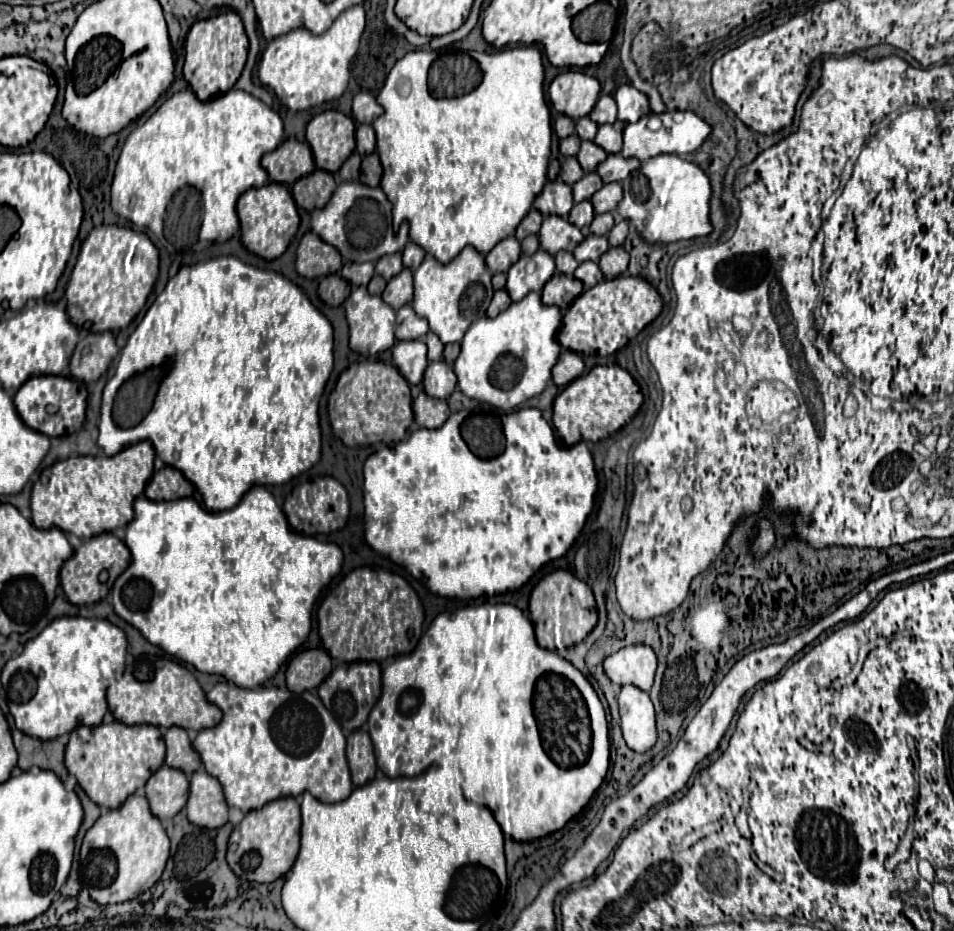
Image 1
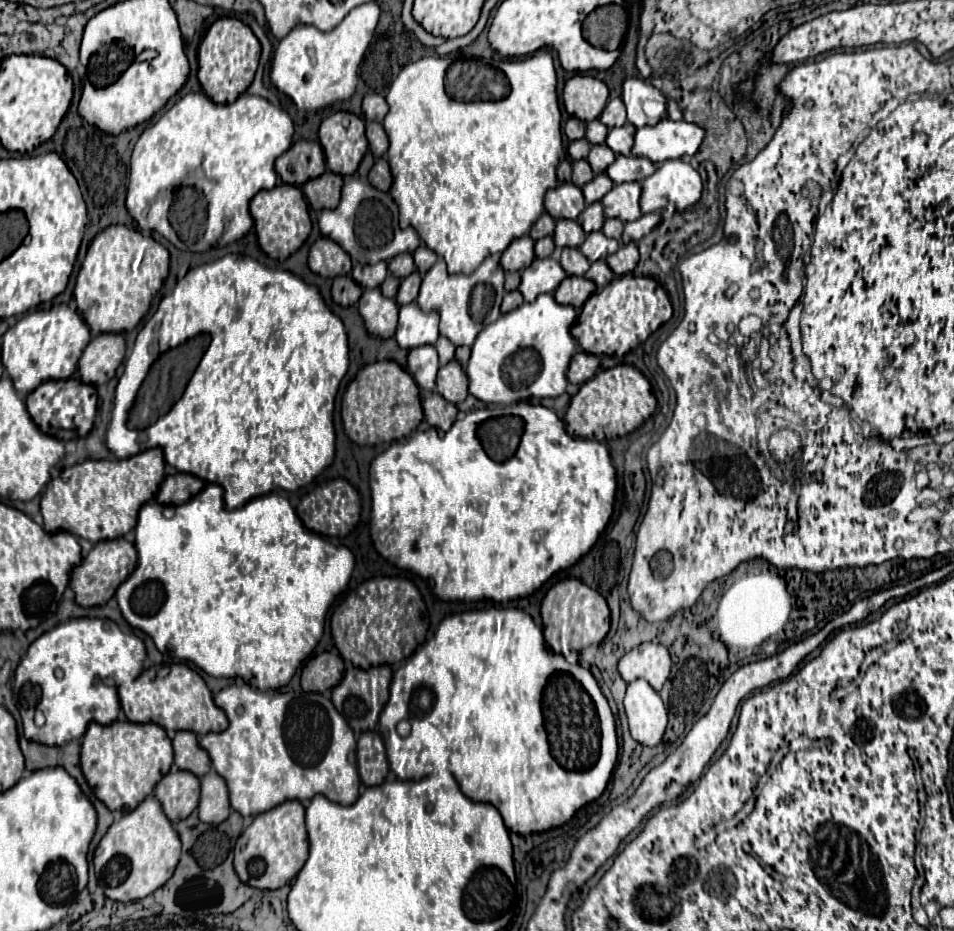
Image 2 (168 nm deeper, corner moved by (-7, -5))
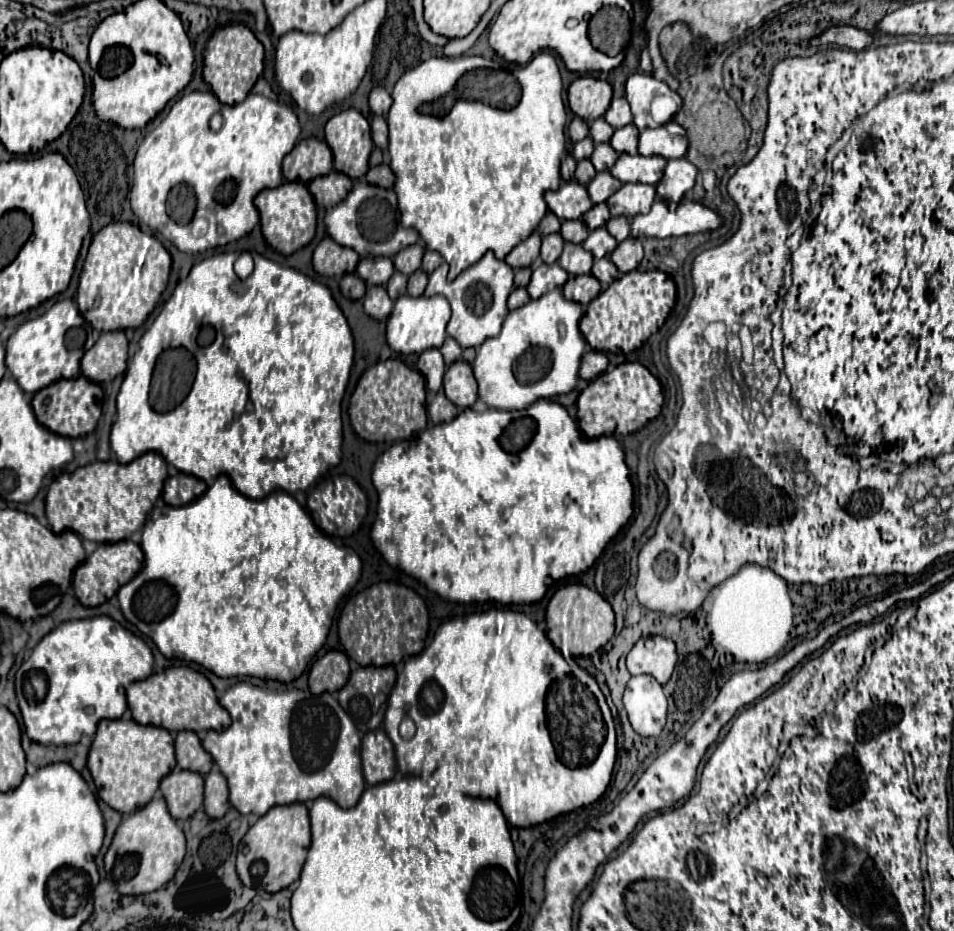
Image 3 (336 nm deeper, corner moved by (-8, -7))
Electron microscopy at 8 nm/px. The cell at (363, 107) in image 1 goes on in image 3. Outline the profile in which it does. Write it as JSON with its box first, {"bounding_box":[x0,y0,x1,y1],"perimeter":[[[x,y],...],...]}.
{"bounding_box":[370,86,392,116],"perimeter":[[[378,86],[370,92],[370,108],[372,108],[374,114],[388,116],[390,106],[392,106],[392,96],[382,86]]]}

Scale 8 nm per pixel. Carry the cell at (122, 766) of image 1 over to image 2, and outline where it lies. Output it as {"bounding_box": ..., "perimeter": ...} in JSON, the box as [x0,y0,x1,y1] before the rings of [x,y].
{"bounding_box":[81,722,173,812],"perimeter":[[[91,722],[81,746],[81,770],[87,784],[95,790],[95,796],[109,810],[131,812],[145,796],[149,796],[155,784],[169,772],[173,764],[173,748],[165,730],[157,724],[133,724],[113,722],[101,726]]]}

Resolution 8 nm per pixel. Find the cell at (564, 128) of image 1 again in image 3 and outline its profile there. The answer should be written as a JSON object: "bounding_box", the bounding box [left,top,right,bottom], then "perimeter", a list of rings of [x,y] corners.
{"bounding_box":[568,118,588,142],"perimeter":[[[574,118],[568,126],[568,134],[570,134],[570,140],[572,142],[578,142],[578,140],[584,140],[588,136],[588,122],[582,120],[582,118]]]}

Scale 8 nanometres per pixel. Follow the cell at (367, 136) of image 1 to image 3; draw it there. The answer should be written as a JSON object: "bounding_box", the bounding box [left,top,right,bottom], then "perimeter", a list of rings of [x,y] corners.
{"bounding_box":[372,116,388,150],"perimeter":[[[374,116],[372,120],[372,140],[380,150],[388,150],[388,124],[382,116]]]}

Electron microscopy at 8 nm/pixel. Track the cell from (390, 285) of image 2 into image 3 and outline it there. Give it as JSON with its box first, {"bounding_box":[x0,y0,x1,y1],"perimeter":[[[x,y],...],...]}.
{"bounding_box":[386,272,408,300],"perimeter":[[[394,272],[392,278],[388,280],[386,288],[388,288],[388,296],[392,300],[396,300],[400,294],[406,292],[406,282],[408,282],[408,276],[406,274],[400,274],[400,272]]]}

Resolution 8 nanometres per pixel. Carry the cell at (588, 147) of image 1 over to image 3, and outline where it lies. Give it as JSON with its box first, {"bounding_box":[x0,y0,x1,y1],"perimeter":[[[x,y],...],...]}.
{"bounding_box":[590,144,618,172],"perimeter":[[[596,144],[594,154],[592,154],[590,160],[592,160],[594,168],[596,168],[598,172],[602,172],[602,170],[610,170],[610,168],[614,166],[616,158],[618,158],[618,152],[612,150],[610,144]]]}

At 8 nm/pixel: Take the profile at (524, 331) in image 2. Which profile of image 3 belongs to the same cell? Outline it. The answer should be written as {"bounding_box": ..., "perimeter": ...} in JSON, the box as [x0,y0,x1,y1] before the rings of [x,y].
{"bounding_box":[472,288,586,410],"perimeter":[[[560,288],[544,294],[538,300],[530,300],[522,308],[508,312],[500,334],[494,338],[488,338],[476,350],[476,360],[472,368],[478,380],[480,400],[484,400],[490,408],[496,408],[496,410],[524,410],[540,398],[554,398],[574,390],[578,384],[580,358],[586,348],[586,340],[578,328],[582,314],[584,314],[582,306],[578,302],[568,302],[562,296]]]}

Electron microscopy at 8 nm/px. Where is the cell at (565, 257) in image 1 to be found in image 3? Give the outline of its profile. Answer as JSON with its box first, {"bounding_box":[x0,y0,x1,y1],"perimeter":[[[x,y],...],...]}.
{"bounding_box":[558,242,594,276],"perimeter":[[[566,242],[564,252],[558,260],[558,264],[572,276],[590,274],[592,262],[594,262],[594,256],[588,250],[584,250],[580,244],[572,244],[572,242]]]}

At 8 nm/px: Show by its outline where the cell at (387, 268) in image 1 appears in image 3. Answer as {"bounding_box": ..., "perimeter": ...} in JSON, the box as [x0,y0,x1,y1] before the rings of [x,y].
{"bounding_box":[394,244,424,276],"perimeter":[[[422,244],[406,246],[404,250],[400,250],[400,254],[394,256],[394,266],[396,266],[396,270],[400,270],[402,274],[410,276],[412,272],[416,272],[416,270],[420,268],[422,256],[424,256],[424,246],[422,246]]]}

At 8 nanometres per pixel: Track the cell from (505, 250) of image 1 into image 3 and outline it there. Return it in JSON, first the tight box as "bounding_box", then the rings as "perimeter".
{"bounding_box":[506,232,542,270],"perimeter":[[[534,232],[526,240],[522,240],[518,246],[514,246],[512,252],[506,256],[508,266],[512,266],[514,270],[532,266],[540,256],[540,240],[542,240],[542,236],[538,232]]]}

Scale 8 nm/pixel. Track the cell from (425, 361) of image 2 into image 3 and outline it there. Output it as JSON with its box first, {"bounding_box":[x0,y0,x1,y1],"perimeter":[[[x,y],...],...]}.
{"bounding_box":[416,350,446,392],"perimeter":[[[424,350],[424,354],[420,354],[416,366],[424,374],[428,390],[438,392],[442,388],[442,376],[444,376],[444,370],[446,370],[440,350]]]}

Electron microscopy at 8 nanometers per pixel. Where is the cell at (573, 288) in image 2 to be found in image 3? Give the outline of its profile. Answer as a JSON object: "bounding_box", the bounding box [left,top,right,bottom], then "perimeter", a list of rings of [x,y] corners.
{"bounding_box":[564,274,600,308],"perimeter":[[[584,274],[584,276],[572,276],[568,278],[568,282],[564,284],[564,296],[568,300],[580,302],[584,308],[600,294],[600,282],[592,276],[592,274]]]}

